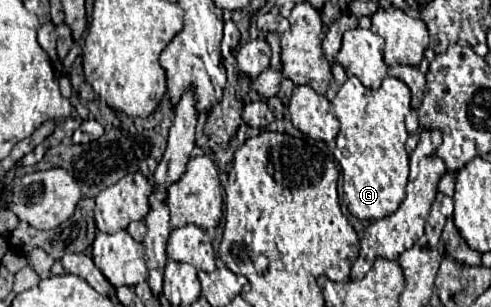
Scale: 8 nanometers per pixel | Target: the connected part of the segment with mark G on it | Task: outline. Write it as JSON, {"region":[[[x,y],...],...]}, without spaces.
{"region":[[[349,76],[337,92],[333,114],[340,122],[333,152],[343,177],[343,202],[359,220],[379,220],[393,214],[405,198],[409,156],[405,150],[405,114],[411,110],[411,92],[405,82],[387,76],[379,90],[365,88],[359,78]]]}

